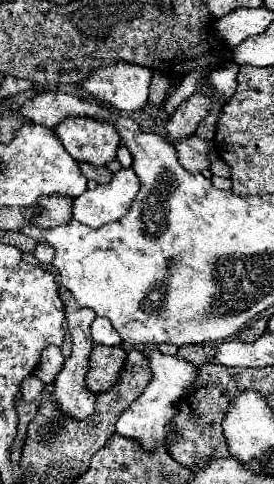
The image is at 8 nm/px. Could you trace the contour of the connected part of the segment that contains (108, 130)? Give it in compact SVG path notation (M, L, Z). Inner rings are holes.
M71 117L59 123L55 133L67 153L79 163L103 167L117 159L121 137L109 123L87 117Z

